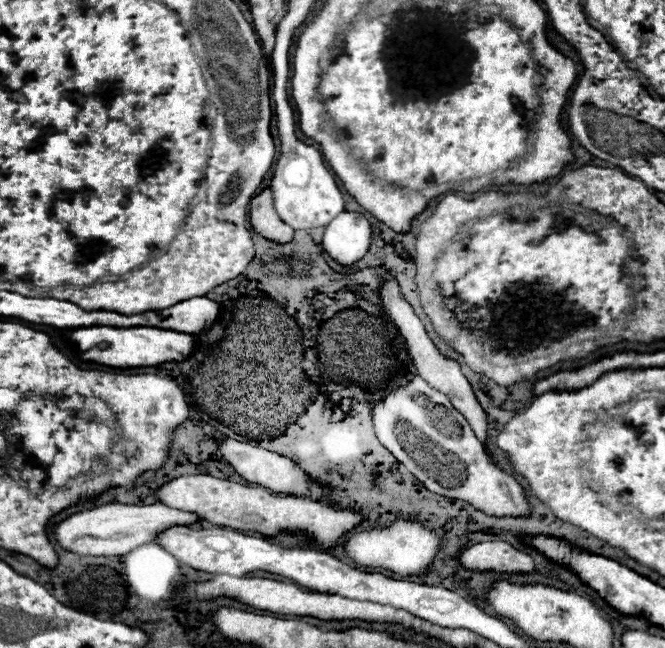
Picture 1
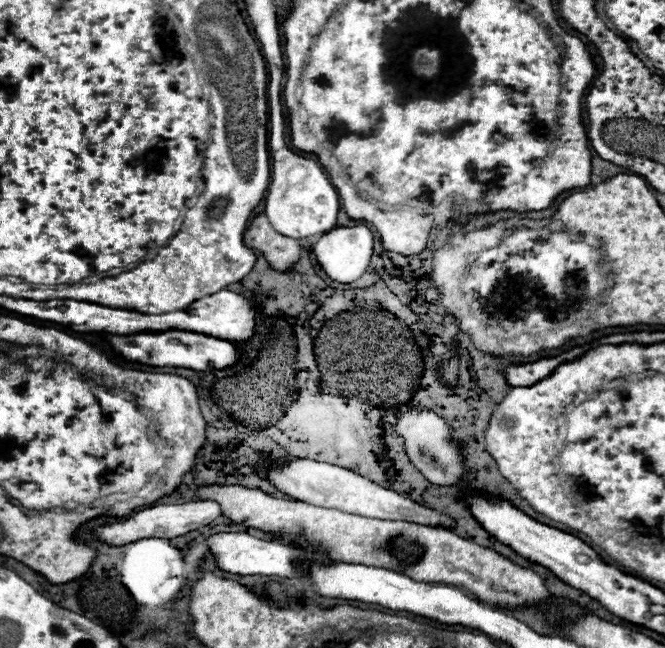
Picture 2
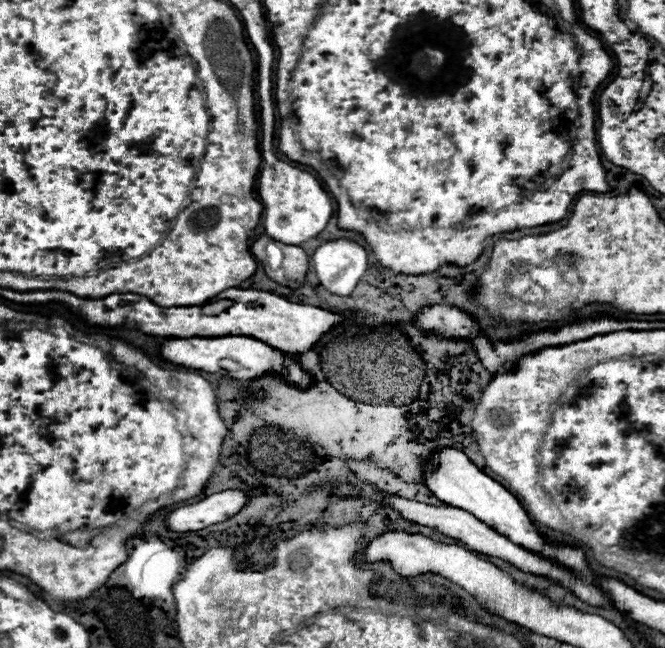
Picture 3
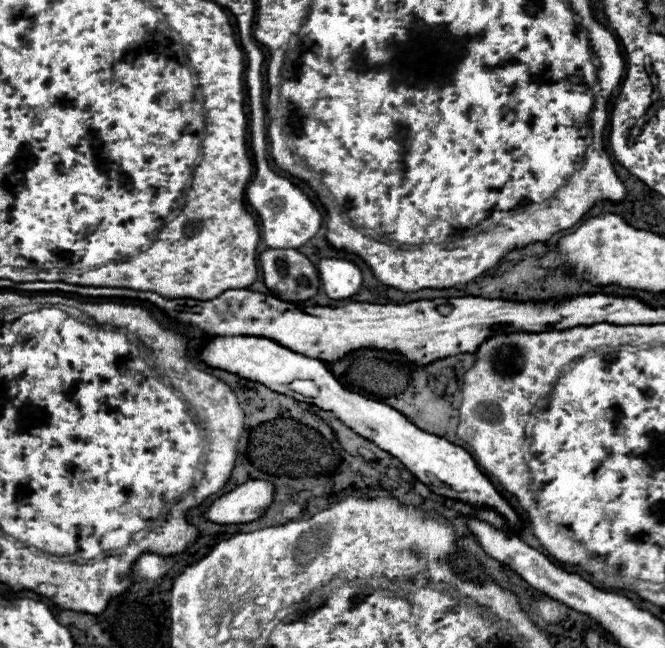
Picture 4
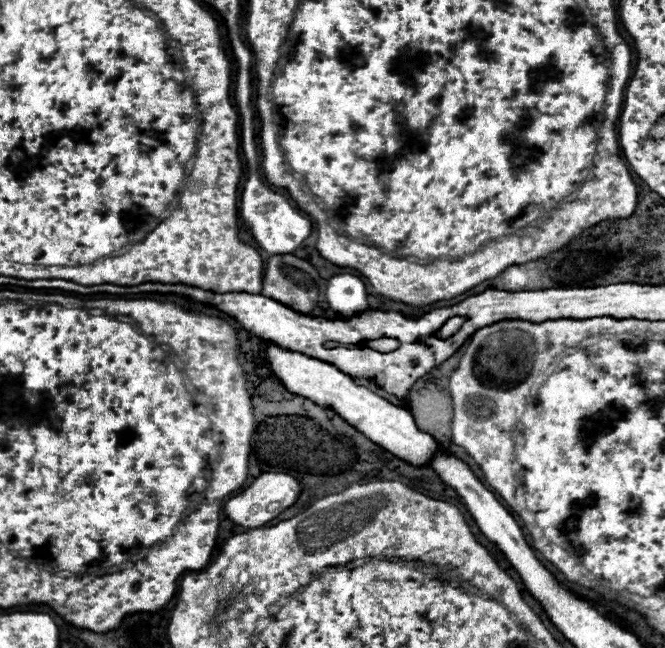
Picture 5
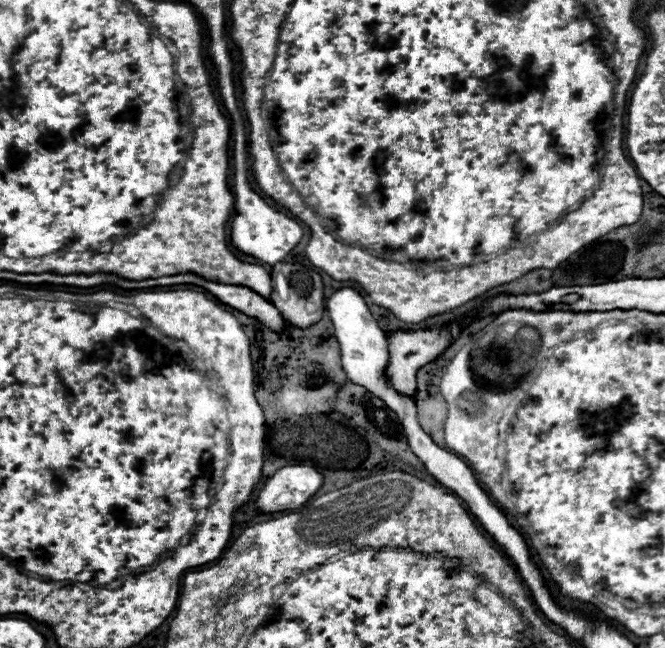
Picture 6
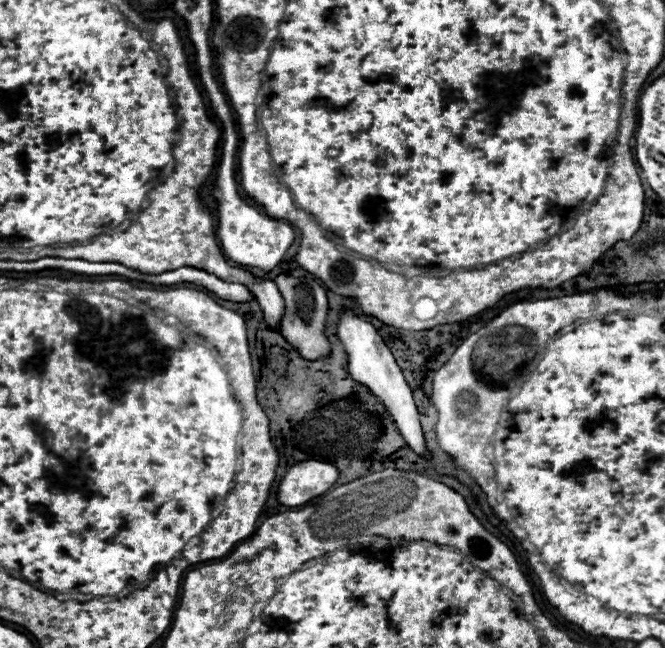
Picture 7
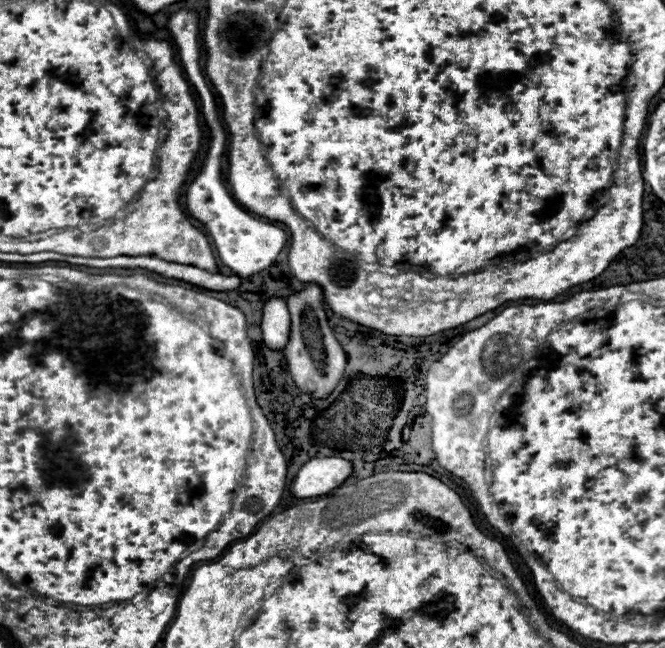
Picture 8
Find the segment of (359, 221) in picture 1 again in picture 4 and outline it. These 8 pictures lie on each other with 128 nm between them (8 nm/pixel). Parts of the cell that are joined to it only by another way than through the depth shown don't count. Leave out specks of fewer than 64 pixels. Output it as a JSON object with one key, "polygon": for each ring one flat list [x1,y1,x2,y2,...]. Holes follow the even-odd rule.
{"polygon":[[324,258,318,264,318,272,324,292,332,300,352,298,362,288,362,272,350,260]]}

